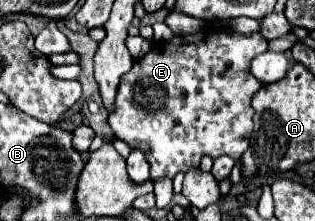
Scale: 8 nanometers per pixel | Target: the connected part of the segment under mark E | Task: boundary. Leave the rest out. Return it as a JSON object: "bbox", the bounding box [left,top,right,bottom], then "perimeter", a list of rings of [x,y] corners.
{"bbox":[108,29,268,181],"perimeter":[[[202,29],[194,35],[174,35],[166,41],[166,45],[154,43],[144,57],[134,61],[130,73],[122,75],[116,111],[108,117],[108,123],[114,135],[126,141],[130,149],[146,151],[146,161],[150,163],[150,181],[158,181],[162,177],[174,179],[178,173],[198,167],[204,155],[210,155],[212,159],[228,155],[234,161],[242,157],[254,127],[254,109],[250,99],[262,87],[262,81],[250,75],[250,63],[264,51],[268,51],[268,39],[262,39],[260,33],[242,35],[224,33],[224,29]]]}

